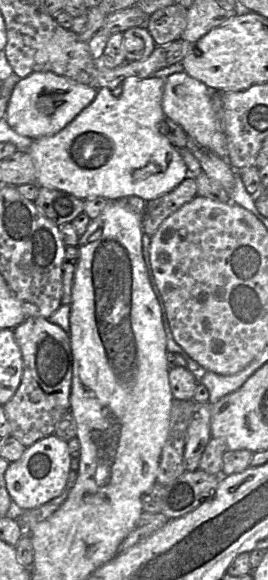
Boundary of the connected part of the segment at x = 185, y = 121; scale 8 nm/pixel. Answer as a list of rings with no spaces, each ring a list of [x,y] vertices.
[[[185,72],[170,75],[165,79],[162,108],[165,116],[179,124],[189,137],[219,157],[228,156],[226,137],[219,116],[213,110],[211,89]]]

